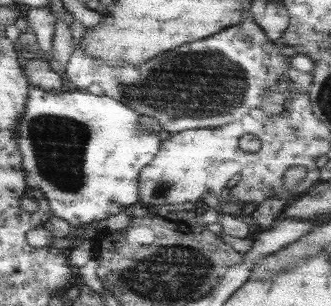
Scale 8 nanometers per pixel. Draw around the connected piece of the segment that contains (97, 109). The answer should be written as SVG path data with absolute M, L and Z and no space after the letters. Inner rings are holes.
M32 85L27 109L18 128L18 143L27 183L31 189L41 191L48 198L53 215L80 229L81 225L123 213L127 207L137 203L139 170L155 157L160 145L158 135L141 129L137 119L137 111L104 93L93 95L91 91L76 89L74 93L53 94Z

